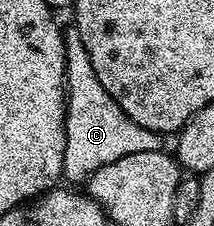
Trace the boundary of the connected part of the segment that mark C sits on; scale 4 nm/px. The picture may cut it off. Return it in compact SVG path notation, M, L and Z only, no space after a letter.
M76 27L66 32L64 49L64 174L63 179L73 185L83 185L94 174L94 170L102 170L110 162L118 162L118 158L126 158L126 154L146 154L146 150L161 151L161 133L148 130L146 126L138 126L134 118L127 116L106 94L106 86L98 82L98 74L94 74L94 66L90 66L90 54L86 46L82 46L82 38Z

